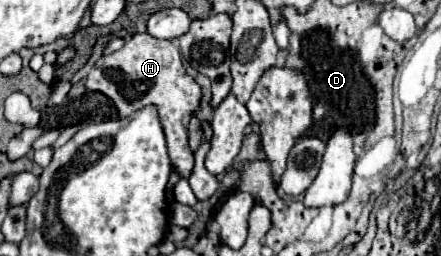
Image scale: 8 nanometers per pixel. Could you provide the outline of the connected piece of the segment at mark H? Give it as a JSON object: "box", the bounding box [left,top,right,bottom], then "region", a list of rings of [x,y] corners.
{"box":[85,33,203,179],"region":[[[149,33],[131,37],[121,51],[97,59],[95,67],[87,75],[85,87],[87,91],[97,91],[109,97],[119,117],[129,117],[133,111],[139,111],[147,105],[155,105],[167,139],[167,153],[173,171],[183,179],[191,175],[195,159],[193,159],[193,151],[189,149],[187,125],[191,117],[199,111],[203,93],[201,87],[195,83],[195,79],[187,75],[179,47],[173,41],[155,39]]]}

